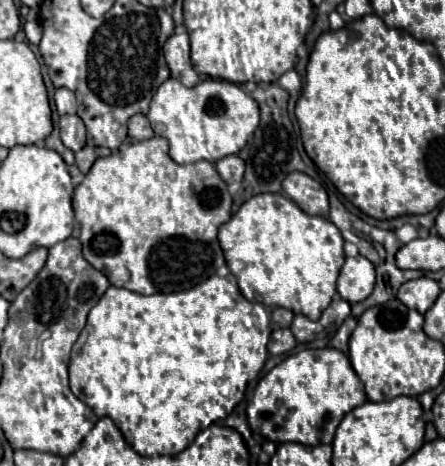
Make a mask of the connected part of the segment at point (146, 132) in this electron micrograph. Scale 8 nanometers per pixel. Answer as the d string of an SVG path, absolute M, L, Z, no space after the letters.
M133 115L129 119L129 137L135 139L135 141L153 137L153 129L151 129L151 125L149 125L145 115Z

